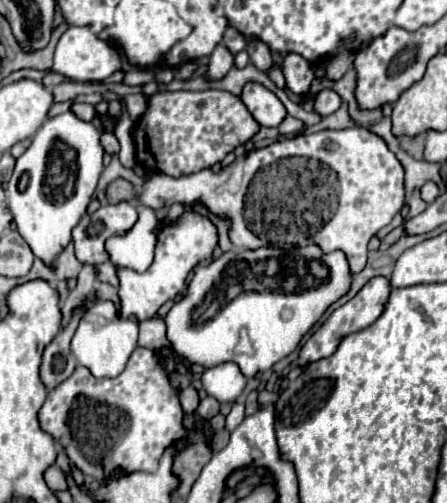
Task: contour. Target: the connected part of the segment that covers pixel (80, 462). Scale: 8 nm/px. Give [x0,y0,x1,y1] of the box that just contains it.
[39,348,187,484]

